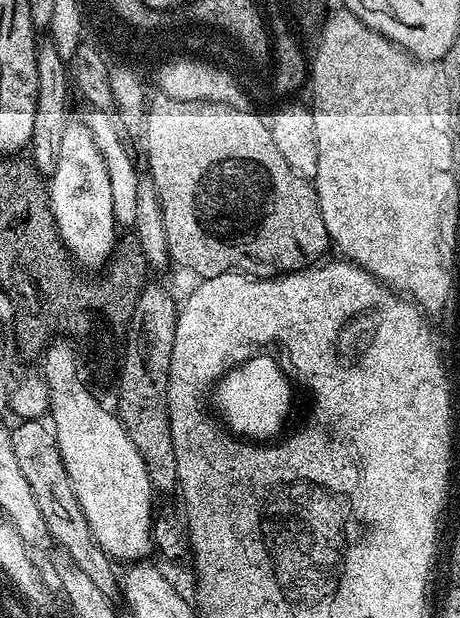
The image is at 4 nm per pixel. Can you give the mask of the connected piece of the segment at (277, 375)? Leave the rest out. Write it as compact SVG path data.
M257 353L227 371L214 384L210 391L210 403L212 399L211 406L219 422L233 436L249 441L272 441L288 423L288 414L292 411L292 387L293 380L286 374L279 358L268 353Z

